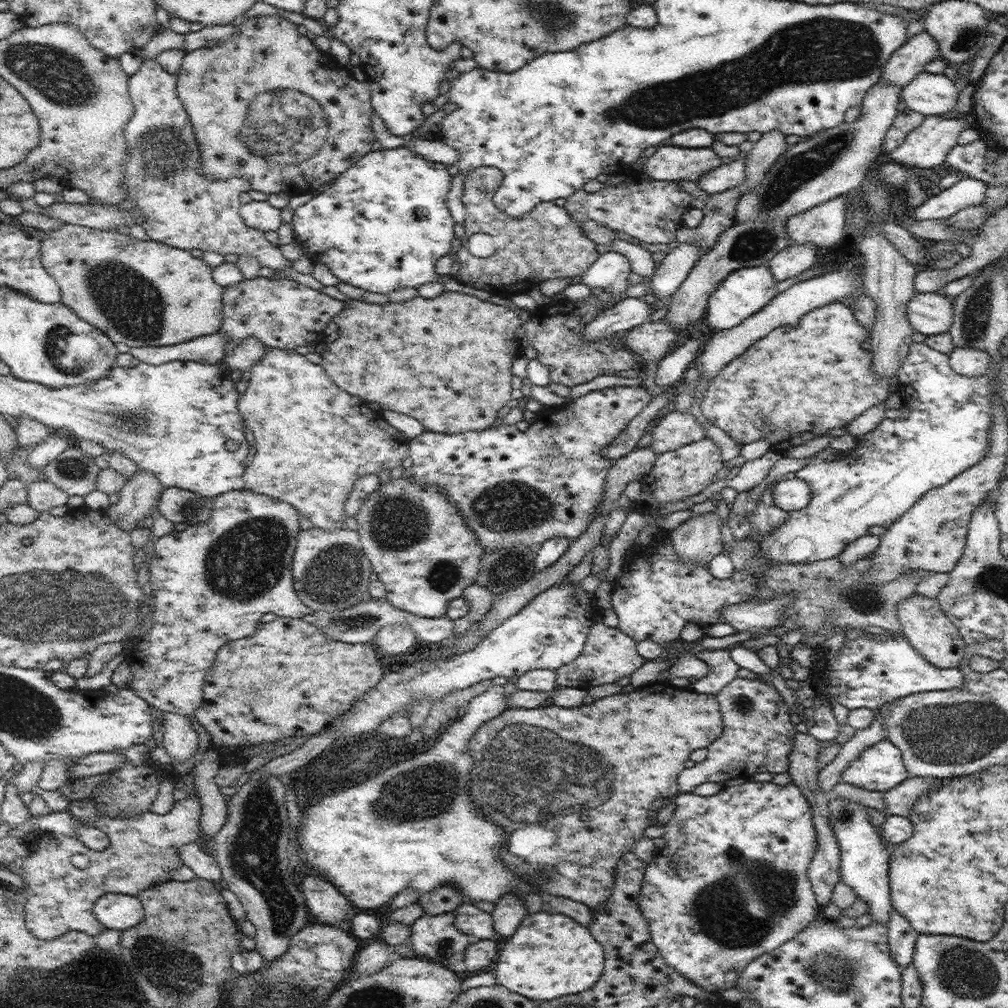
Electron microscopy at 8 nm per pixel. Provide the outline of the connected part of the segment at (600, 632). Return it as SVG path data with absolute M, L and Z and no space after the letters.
M597 622L585 640L583 652L567 666L561 666L555 672L555 684L557 688L577 688L577 690L589 690L595 686L615 684L623 676L631 676L635 670L639 670L647 660L637 654L637 642L623 634L619 628L609 628L603 622Z

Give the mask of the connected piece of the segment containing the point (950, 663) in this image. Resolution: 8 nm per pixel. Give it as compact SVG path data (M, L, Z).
M919 594L905 598L905 602L897 606L897 618L901 622L903 636L913 646L913 650L919 656L923 656L923 660L927 660L927 664L931 664L937 670L951 670L959 666L965 652L965 644L957 628L951 624L951 620L947 620L935 598L925 598Z

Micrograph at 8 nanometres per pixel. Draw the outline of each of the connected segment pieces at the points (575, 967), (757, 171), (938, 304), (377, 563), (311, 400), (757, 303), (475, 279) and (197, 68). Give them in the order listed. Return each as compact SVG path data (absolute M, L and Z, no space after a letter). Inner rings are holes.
M535 912L525 916L515 934L503 942L493 974L497 984L509 992L517 992L529 1000L551 1000L593 988L603 974L603 964L603 946L589 934L589 928L579 926L579 922L573 922L565 914Z
M779 130L761 134L761 138L753 144L753 150L747 154L745 160L745 184L741 188L741 196L753 190L759 182L763 182L765 172L781 154L785 154L785 150L785 134L781 134Z
M915 292L915 296L907 302L905 316L915 332L935 336L949 332L953 318L953 304L943 294Z
M399 478L379 484L379 488L369 498L365 498L355 520L359 526L357 532L363 554L369 558L373 572L385 586L385 600L389 600L395 608L419 618L439 618L447 614L451 600L461 598L463 590L475 584L483 548L479 546L475 534L467 528L461 512L441 490L431 488L429 484L413 482L413 478Z
M269 348L261 362L247 372L251 372L249 386L237 400L239 414L255 436L253 460L243 472L245 490L291 504L313 524L313 528L345 528L345 500L349 498L355 480L367 474L377 476L381 470L401 466L403 458L409 456L409 440L391 428L377 408L371 408L365 400L335 386L335 382L331 382L331 378L325 374L323 366L307 362L303 354Z
M767 266L735 270L709 296L707 314L705 314L703 320L707 322L707 326L711 326L719 332L731 330L733 326L739 326L741 322L747 322L747 318L751 318L753 314L759 314L759 310L763 310L763 306L769 306L769 302L777 296L775 284L777 284L777 280L773 278L773 274Z
M481 166L463 180L461 204L465 208L465 222L453 278L461 284L497 294L501 298L529 292L541 282L553 278L569 278L569 284L577 282L599 256L595 244L583 234L583 228L569 218L565 208L559 208L553 202L539 202L527 216L509 218L495 208L493 198L497 186L501 188L503 182L499 180L499 170L493 166ZM473 234L485 234L493 238L497 242L495 254L489 258L471 256L467 250L467 238Z
M269 14L269 16L255 16L247 18L237 34L225 42L215 44L213 48L199 48L185 52L183 62L177 72L177 96L183 100L183 106L191 118L195 138L199 142L199 152L203 158L203 176L207 180L229 180L229 178L241 178L251 186L251 192L261 194L289 194L291 198L307 192L317 192L319 186L327 182L335 182L337 176L341 176L347 168L351 168L359 158L363 158L367 152L371 152L375 146L375 134L371 130L373 106L371 106L371 92L367 82L353 80L351 70L345 64L339 64L331 54L325 54L313 46L313 42L307 40L307 36L301 36L297 32L297 24L291 20L285 20L283 16Z

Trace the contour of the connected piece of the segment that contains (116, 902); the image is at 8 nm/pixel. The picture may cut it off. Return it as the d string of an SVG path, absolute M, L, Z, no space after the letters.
M109 892L95 904L95 914L107 926L107 930L125 932L139 926L145 920L147 910L139 896Z

